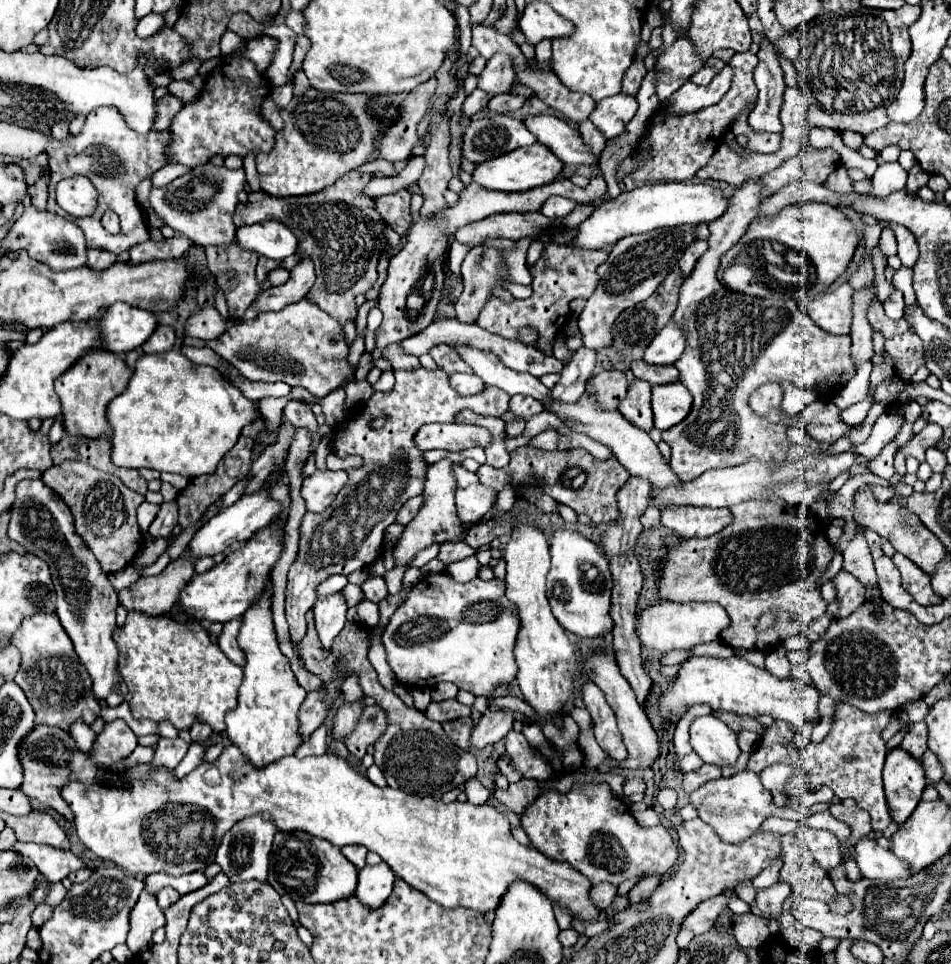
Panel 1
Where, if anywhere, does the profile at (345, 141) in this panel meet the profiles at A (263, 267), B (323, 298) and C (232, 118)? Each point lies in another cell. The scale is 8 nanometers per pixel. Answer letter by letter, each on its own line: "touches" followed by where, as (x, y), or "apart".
A: apart
B: touches (311, 193)
C: touches (271, 149)

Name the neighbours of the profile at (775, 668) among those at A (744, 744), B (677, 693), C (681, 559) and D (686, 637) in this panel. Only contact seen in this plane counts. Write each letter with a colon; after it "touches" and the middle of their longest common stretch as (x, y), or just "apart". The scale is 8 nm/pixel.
A: apart
B: touches (776, 675)
C: touches (772, 646)
D: apart

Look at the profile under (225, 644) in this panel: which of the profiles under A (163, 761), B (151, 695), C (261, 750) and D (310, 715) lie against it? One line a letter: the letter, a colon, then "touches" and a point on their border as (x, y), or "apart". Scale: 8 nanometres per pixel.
A: apart
B: touches (227, 657)
C: touches (238, 644)
D: apart

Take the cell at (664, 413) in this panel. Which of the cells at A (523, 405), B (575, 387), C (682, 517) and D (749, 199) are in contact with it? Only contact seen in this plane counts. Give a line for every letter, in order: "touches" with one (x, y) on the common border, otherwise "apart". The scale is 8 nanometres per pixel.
A: apart
B: apart
C: apart
D: touches (688, 412)

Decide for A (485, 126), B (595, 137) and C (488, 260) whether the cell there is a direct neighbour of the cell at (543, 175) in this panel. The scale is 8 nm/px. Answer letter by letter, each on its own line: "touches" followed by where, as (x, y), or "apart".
A: touches (507, 153)
B: apart
C: apart

